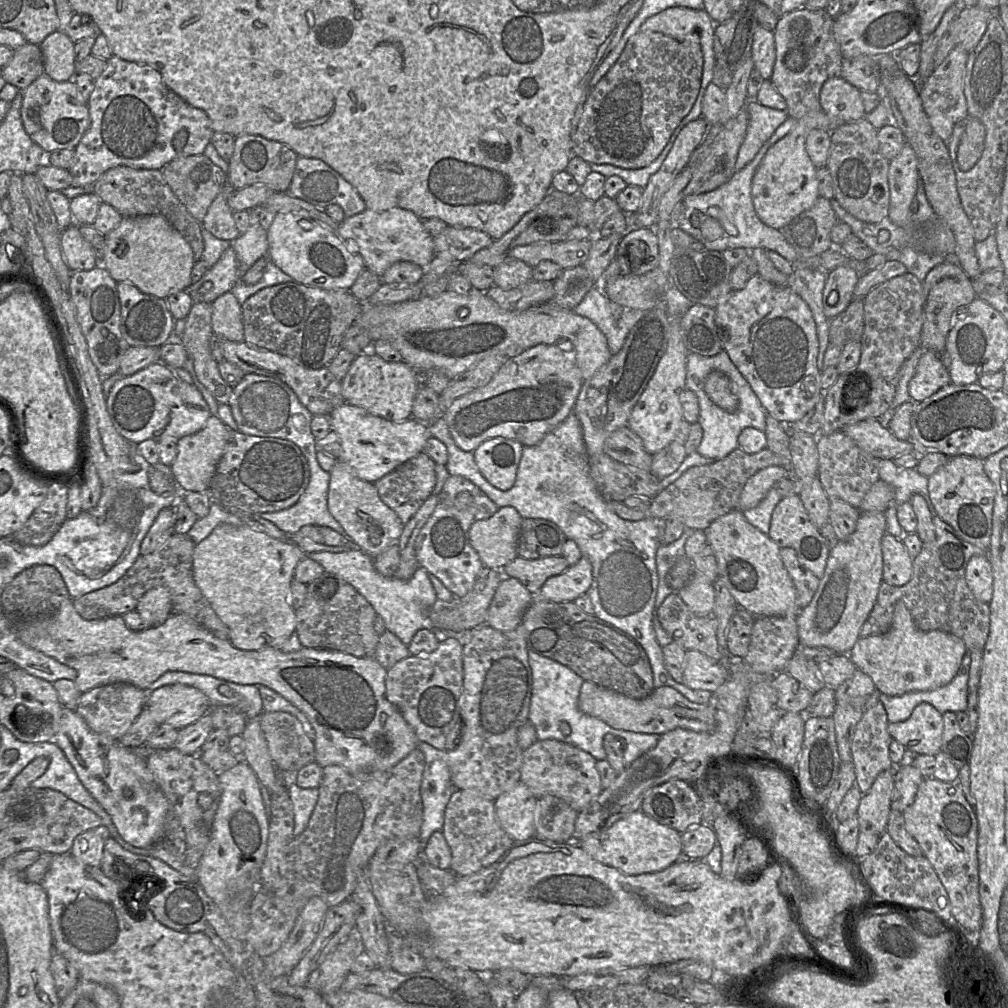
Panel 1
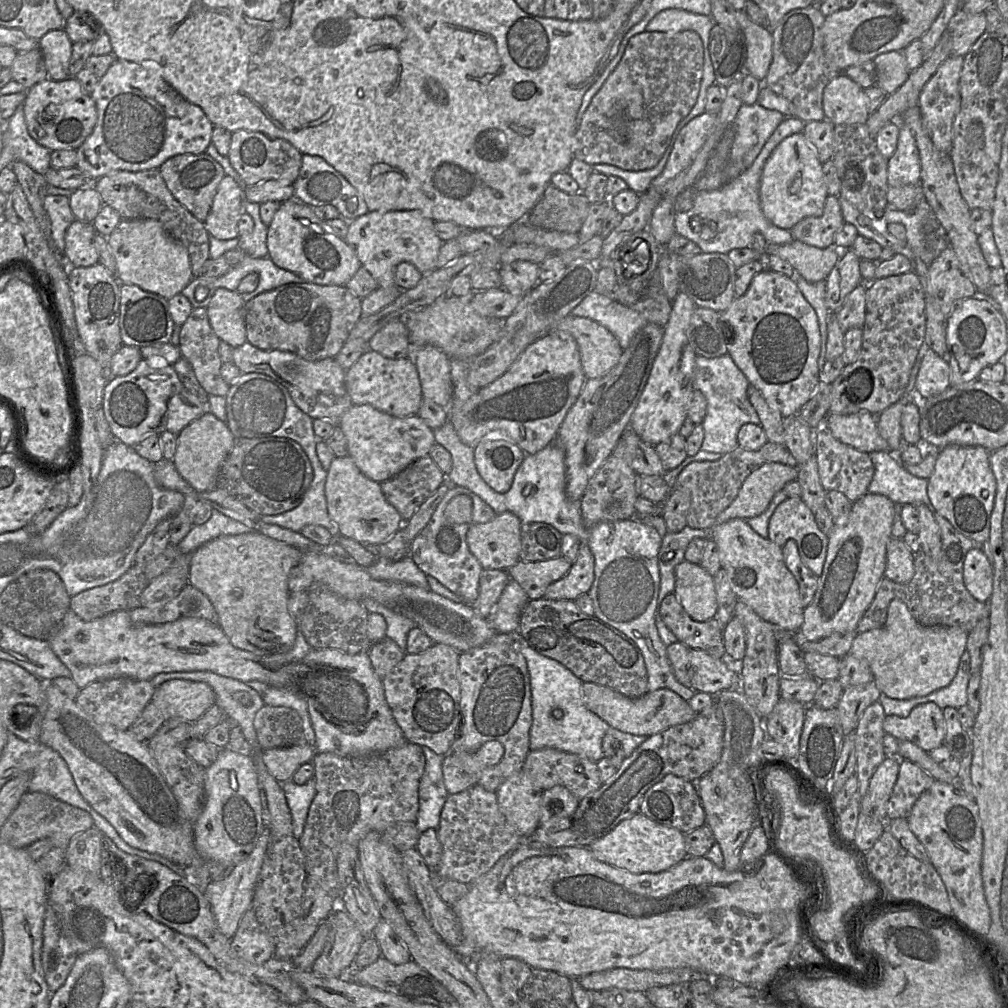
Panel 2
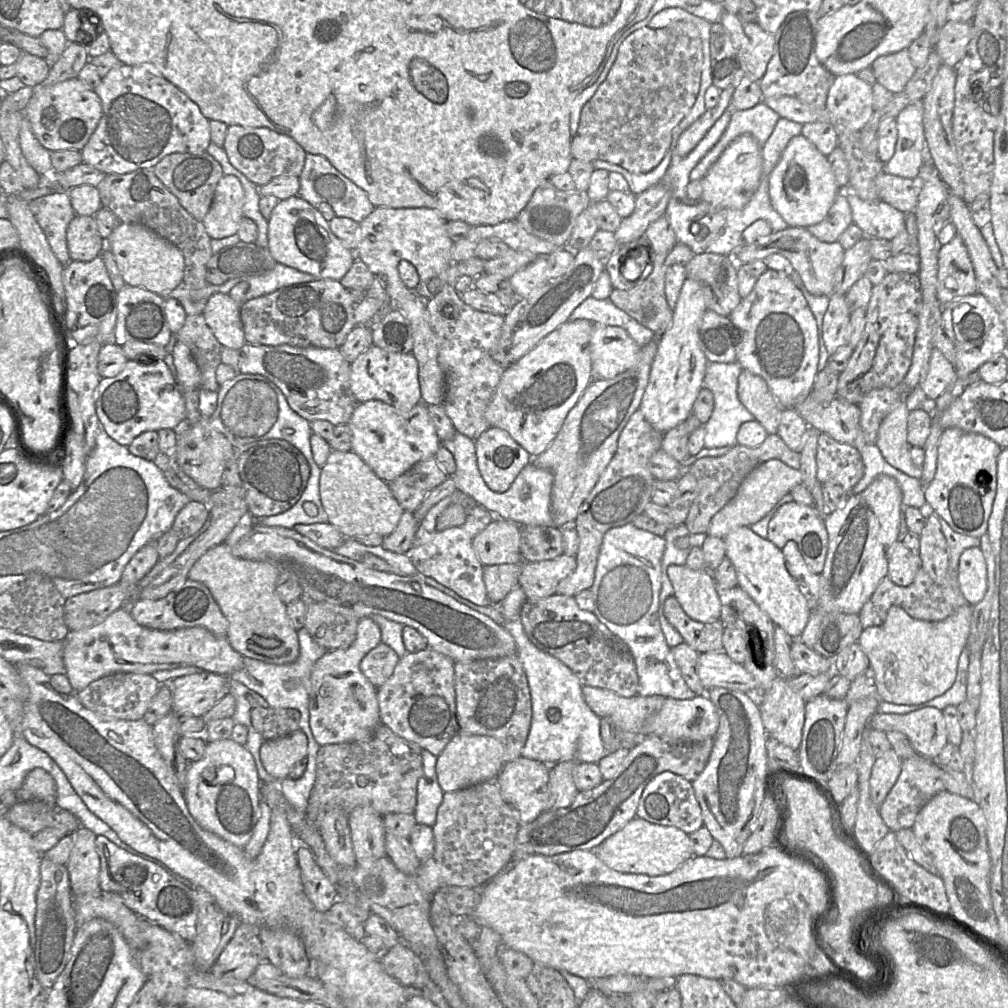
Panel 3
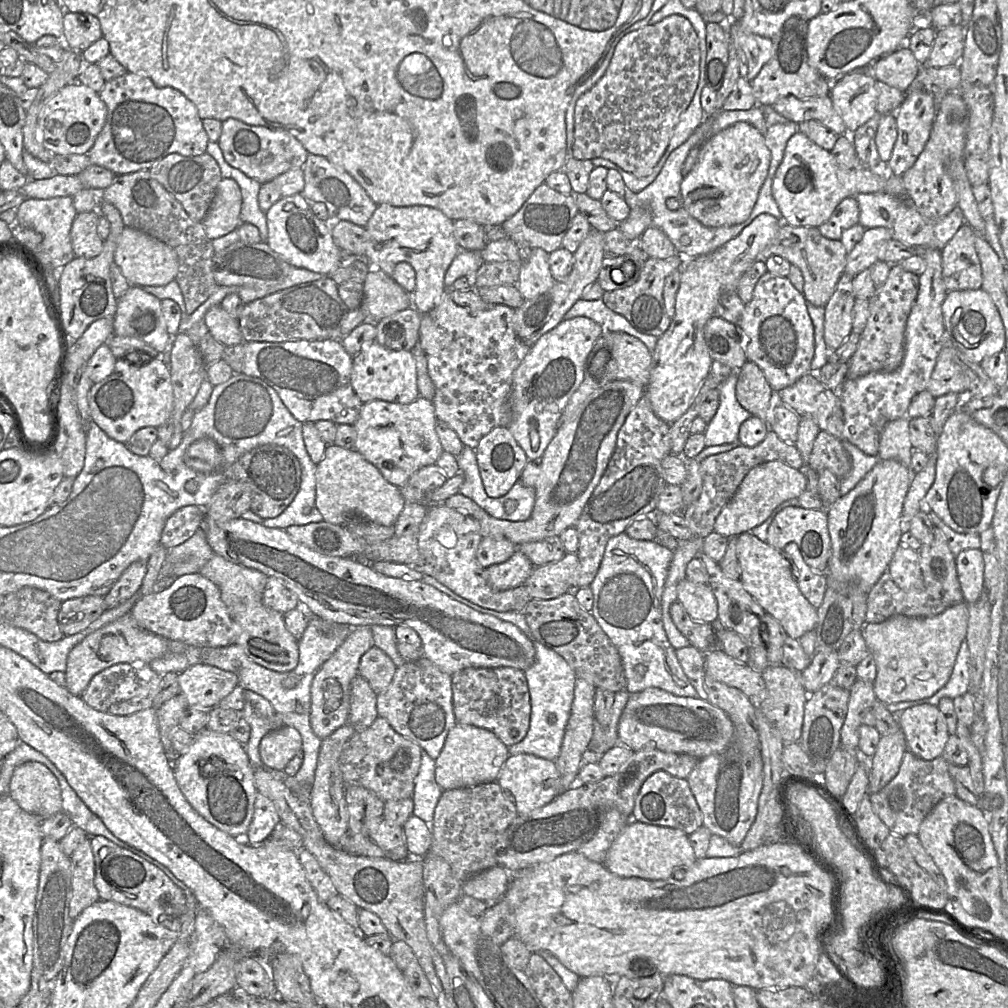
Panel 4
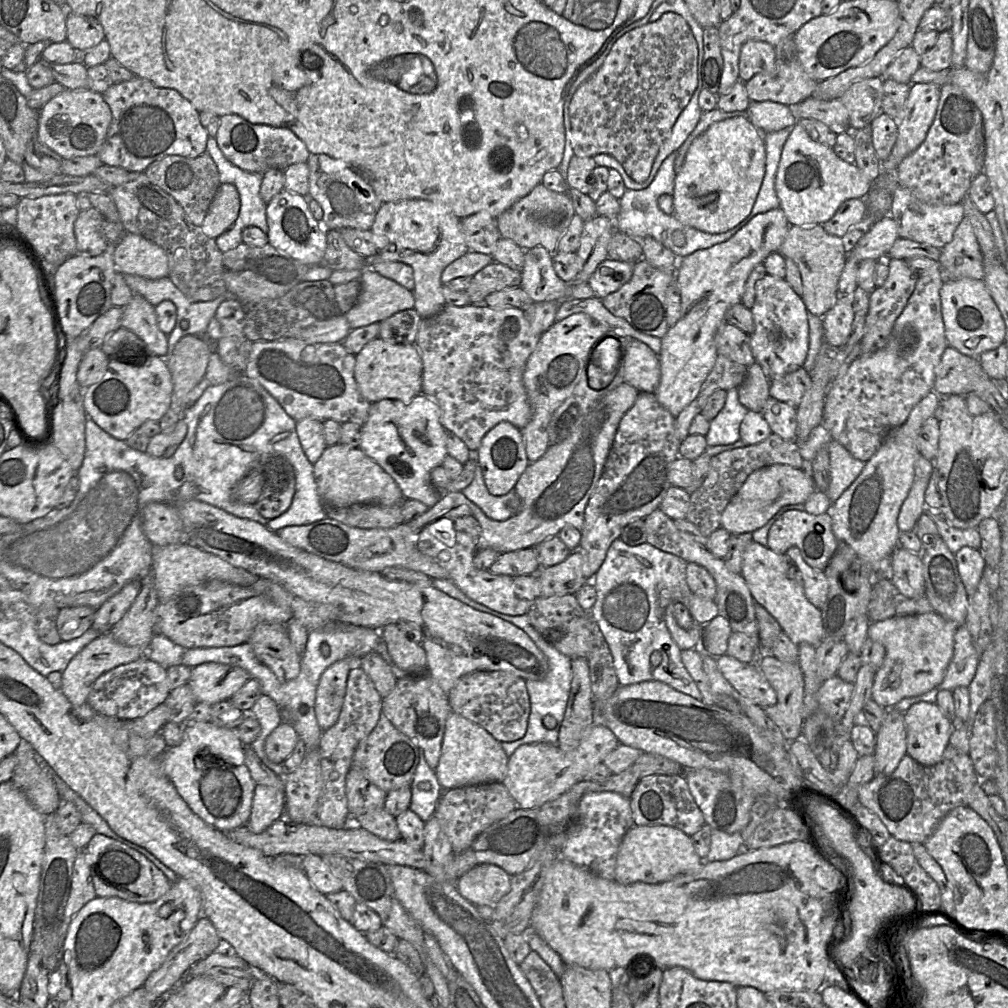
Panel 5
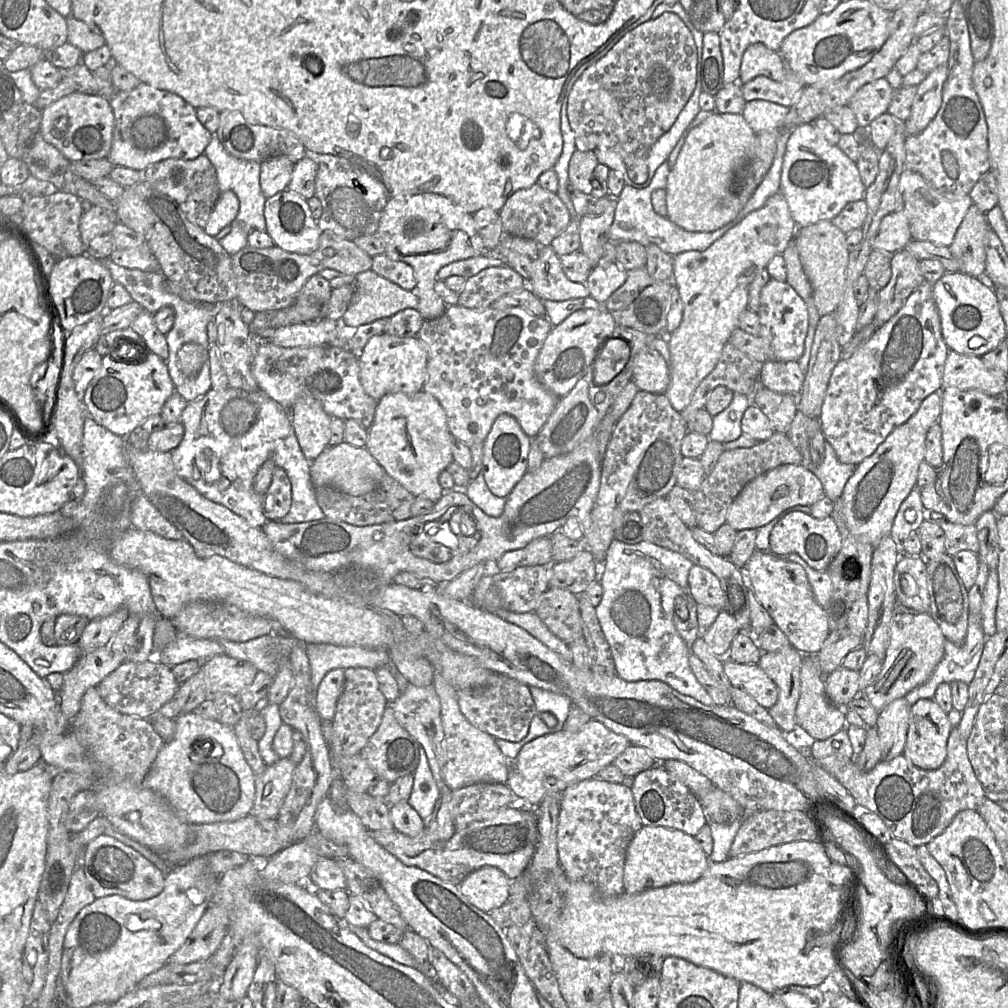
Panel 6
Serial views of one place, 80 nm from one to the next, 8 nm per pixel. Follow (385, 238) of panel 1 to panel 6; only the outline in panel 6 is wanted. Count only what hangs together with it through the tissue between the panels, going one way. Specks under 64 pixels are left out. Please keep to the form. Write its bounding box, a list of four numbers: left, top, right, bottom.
[375,193,500,320]

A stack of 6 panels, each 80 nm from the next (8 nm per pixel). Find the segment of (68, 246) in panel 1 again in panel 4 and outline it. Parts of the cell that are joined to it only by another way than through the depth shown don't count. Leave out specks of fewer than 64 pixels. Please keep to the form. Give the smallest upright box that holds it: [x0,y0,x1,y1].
[70,210,104,259]

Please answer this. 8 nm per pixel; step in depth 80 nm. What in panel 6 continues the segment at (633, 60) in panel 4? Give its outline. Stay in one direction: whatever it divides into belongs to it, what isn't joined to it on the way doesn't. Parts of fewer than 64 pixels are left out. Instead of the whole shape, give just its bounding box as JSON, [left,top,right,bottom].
[567,12,697,184]

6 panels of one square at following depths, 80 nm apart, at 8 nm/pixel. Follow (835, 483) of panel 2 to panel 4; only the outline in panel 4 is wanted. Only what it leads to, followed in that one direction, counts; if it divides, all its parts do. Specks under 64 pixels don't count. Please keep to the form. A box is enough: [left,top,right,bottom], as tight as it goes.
[808,430,852,479]

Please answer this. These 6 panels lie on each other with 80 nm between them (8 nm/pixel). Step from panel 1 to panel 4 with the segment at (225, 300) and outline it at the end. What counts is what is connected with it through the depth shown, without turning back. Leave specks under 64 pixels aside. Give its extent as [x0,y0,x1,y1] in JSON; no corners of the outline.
[204,305,244,347]

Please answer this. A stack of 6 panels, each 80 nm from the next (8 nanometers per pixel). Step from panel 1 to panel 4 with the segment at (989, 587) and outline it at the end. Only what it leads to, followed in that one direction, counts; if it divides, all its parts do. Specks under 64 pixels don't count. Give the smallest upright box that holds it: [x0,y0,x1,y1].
[956,549,984,602]

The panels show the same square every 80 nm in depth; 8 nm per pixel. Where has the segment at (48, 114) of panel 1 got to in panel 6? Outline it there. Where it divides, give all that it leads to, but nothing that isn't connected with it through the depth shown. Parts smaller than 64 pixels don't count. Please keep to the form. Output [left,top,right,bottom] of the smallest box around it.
[40,91,115,162]

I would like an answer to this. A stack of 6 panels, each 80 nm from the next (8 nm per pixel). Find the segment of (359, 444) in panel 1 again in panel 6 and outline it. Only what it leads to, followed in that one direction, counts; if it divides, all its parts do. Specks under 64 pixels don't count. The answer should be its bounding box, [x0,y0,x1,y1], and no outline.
[365,390,453,503]

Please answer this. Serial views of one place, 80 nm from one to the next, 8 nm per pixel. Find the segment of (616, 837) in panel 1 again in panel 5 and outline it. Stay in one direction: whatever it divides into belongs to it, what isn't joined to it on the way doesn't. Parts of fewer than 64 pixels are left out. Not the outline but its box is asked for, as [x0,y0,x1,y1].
[615,825,703,885]

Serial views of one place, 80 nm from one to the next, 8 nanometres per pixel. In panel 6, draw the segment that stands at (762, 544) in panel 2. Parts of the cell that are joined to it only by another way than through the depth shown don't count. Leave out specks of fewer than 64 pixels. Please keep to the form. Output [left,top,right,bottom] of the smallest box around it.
[741,549,830,655]

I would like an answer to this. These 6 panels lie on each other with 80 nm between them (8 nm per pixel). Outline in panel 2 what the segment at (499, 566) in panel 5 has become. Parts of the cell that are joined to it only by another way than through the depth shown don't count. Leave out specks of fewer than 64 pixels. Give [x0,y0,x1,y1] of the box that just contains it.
[469,569,509,619]

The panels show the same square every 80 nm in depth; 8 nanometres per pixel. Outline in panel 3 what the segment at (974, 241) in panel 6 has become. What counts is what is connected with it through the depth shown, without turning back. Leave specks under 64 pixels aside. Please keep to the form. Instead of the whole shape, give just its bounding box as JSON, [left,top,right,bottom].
[937,235,978,306]

